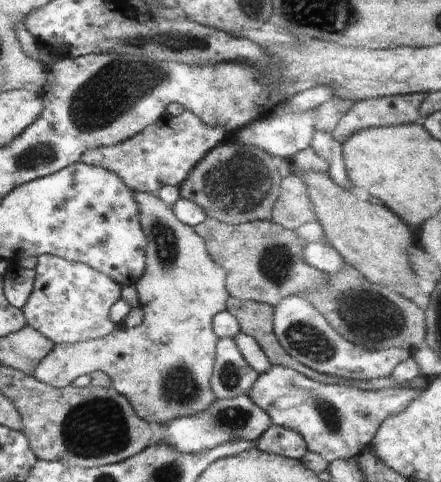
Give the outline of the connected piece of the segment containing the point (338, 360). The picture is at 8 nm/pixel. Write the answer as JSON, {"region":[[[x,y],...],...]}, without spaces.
{"region":[[[286,296],[273,308],[273,334],[280,347],[299,364],[324,375],[336,376],[350,381],[372,381],[390,377],[396,366],[412,357],[407,349],[362,349],[338,335],[324,316],[308,303],[303,296]]]}

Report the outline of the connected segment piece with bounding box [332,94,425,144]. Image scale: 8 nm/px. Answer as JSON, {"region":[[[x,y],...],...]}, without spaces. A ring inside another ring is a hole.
{"region":[[[389,95],[386,97],[368,98],[362,101],[355,101],[354,105],[338,122],[334,128],[332,137],[343,144],[350,136],[375,127],[397,126],[400,124],[411,124],[419,118],[419,107],[425,95]]]}

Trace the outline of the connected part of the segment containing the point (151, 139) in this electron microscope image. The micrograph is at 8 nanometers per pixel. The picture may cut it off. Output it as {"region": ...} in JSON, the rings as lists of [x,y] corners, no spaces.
{"region":[[[184,111],[177,117],[164,114],[130,139],[85,151],[83,156],[80,156],[79,163],[114,172],[134,193],[156,194],[164,186],[179,187],[184,183],[192,168],[195,168],[208,152],[226,141],[229,135],[223,127],[210,127],[189,111]]]}

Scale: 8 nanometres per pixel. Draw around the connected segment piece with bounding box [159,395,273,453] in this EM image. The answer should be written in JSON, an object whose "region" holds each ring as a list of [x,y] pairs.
{"region":[[[248,395],[232,399],[217,399],[206,411],[195,416],[181,417],[164,426],[160,443],[165,443],[184,453],[207,452],[220,444],[234,440],[246,440],[256,444],[270,426],[268,414],[259,408]]]}

